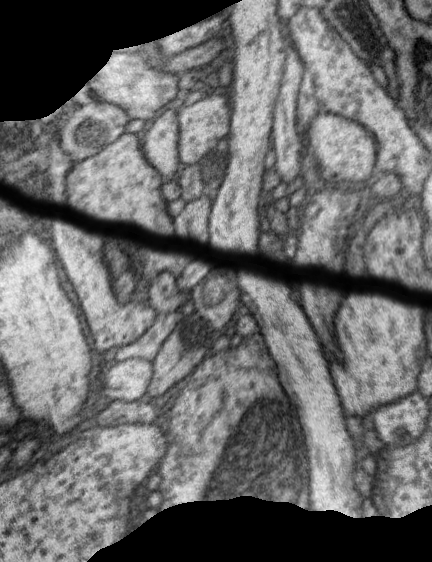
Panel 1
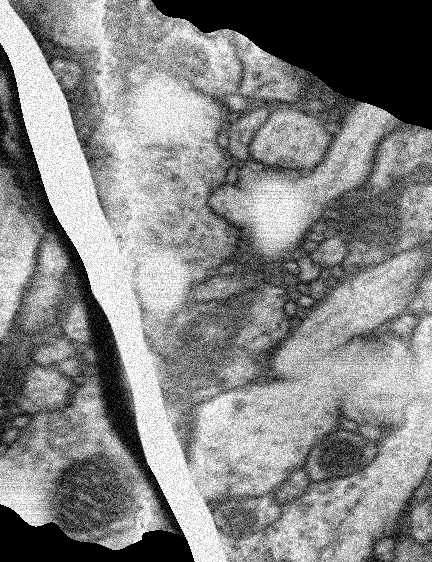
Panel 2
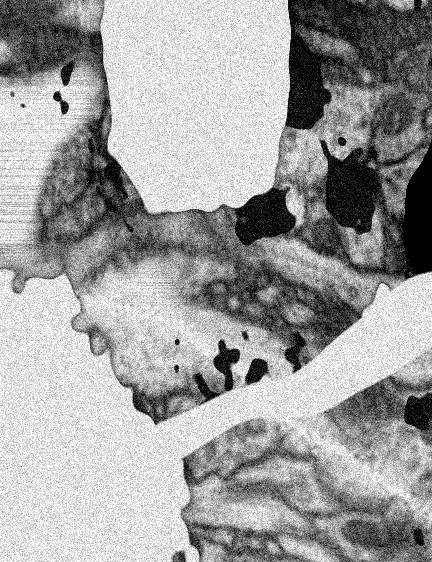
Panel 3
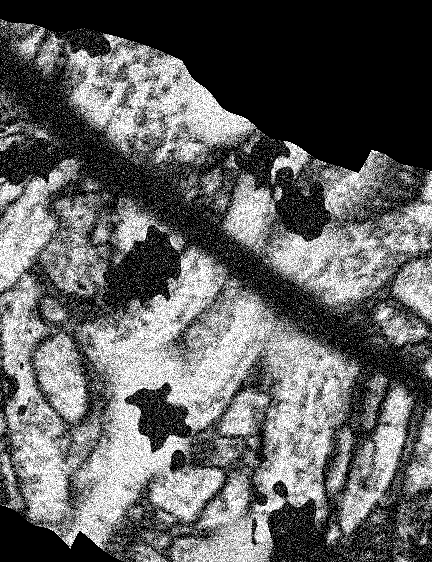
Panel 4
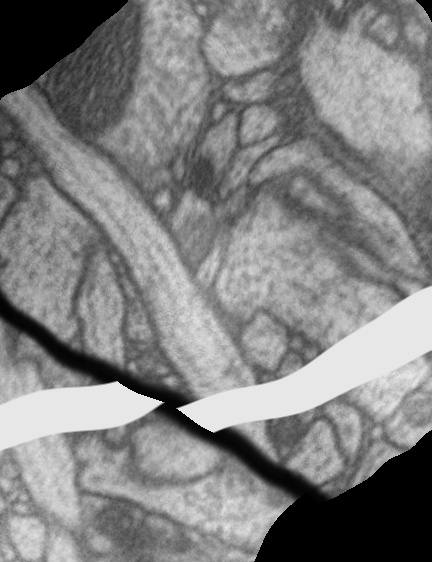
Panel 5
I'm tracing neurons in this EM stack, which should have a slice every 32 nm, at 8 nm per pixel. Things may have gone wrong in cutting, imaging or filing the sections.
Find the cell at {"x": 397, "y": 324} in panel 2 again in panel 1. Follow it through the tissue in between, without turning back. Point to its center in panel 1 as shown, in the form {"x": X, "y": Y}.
{"x": 388, "y": 184}

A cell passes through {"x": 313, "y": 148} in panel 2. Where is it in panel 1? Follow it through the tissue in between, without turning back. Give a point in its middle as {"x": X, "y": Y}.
{"x": 203, "y": 123}

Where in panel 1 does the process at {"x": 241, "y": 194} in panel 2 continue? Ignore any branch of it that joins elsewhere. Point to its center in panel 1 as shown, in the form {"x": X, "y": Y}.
{"x": 193, "y": 224}

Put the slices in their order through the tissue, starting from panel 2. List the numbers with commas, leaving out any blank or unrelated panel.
2, 3, 5, 4, 1

